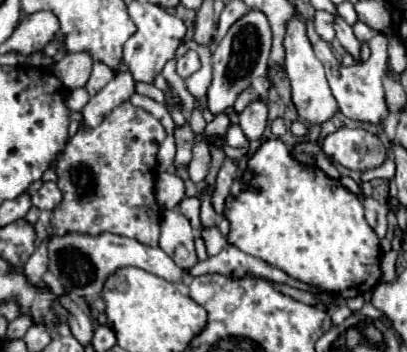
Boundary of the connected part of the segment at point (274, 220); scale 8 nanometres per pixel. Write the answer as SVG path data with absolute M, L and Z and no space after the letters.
M281 139L265 141L249 159L249 169L257 173L257 177L251 181L251 187L237 199L227 197L225 203L225 215L231 223L229 243L237 245L241 251L253 257L281 267L291 277L327 291L333 297L349 299L363 295L379 281L381 245L363 217L363 205L357 195L347 191L337 179L329 179L319 167L301 165L295 161Z

